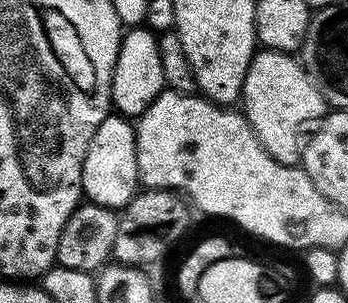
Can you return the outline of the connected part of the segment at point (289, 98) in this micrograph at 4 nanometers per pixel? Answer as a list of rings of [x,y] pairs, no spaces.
[[[260,48],[249,63],[241,105],[244,105],[247,121],[263,150],[282,165],[300,164],[303,124],[318,122],[325,113],[323,95],[310,73],[292,54],[279,53],[276,49]]]

